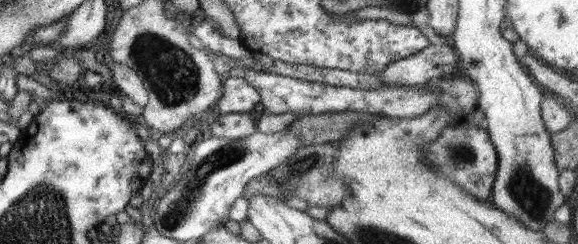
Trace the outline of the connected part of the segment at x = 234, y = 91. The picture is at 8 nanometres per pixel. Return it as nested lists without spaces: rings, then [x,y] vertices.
[[[230,76],[223,82],[222,95],[219,100],[219,110],[223,114],[250,113],[260,102],[257,89],[247,84],[243,78]]]

